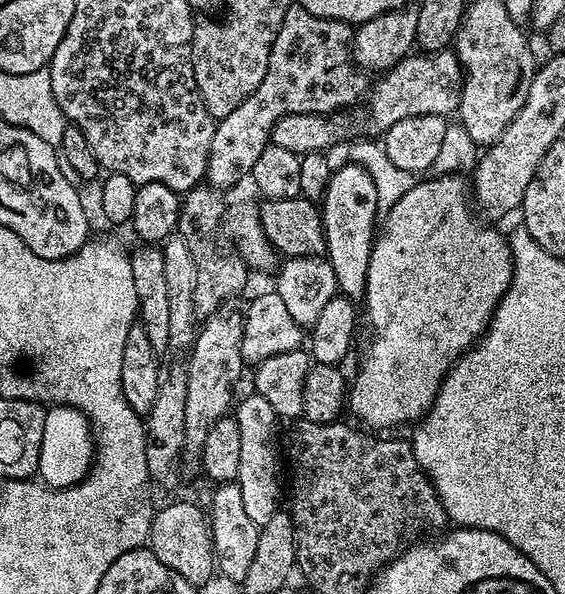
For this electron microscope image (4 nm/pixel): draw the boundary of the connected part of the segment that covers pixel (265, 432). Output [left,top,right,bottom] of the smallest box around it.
[237,392,281,526]

